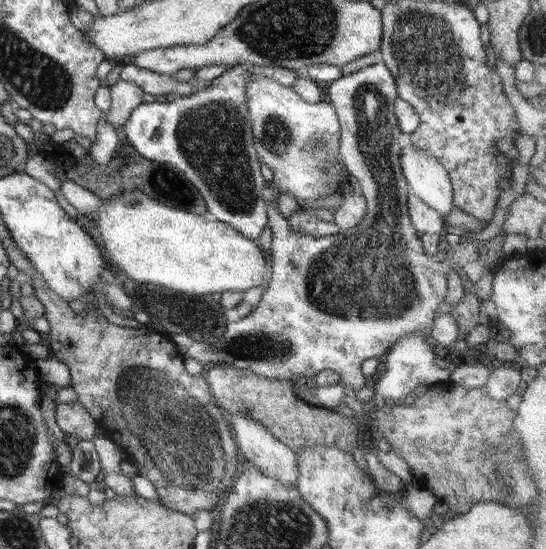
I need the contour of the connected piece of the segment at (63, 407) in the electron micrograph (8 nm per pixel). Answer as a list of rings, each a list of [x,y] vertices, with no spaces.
[[[78,400],[70,403],[58,403],[55,420],[71,441],[93,441],[95,436],[100,435],[97,431],[98,423]]]

